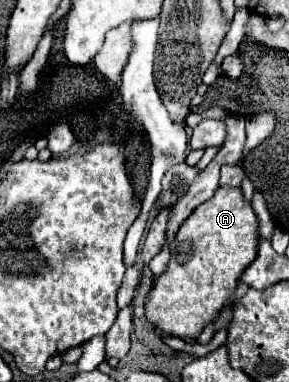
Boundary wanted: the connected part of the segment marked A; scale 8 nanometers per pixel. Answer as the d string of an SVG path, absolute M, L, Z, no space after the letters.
M218 187L216 195L210 201L198 205L174 235L170 243L170 263L166 265L166 271L158 279L154 279L144 303L148 323L152 323L160 335L196 339L202 327L214 321L218 311L224 307L226 299L236 291L242 271L254 261L260 237L256 227L258 219L252 207L244 201L242 191L230 187Z

